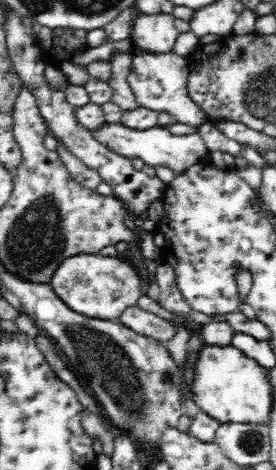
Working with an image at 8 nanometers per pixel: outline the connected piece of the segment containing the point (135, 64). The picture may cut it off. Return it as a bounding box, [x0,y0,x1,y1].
[127,51,207,127]

